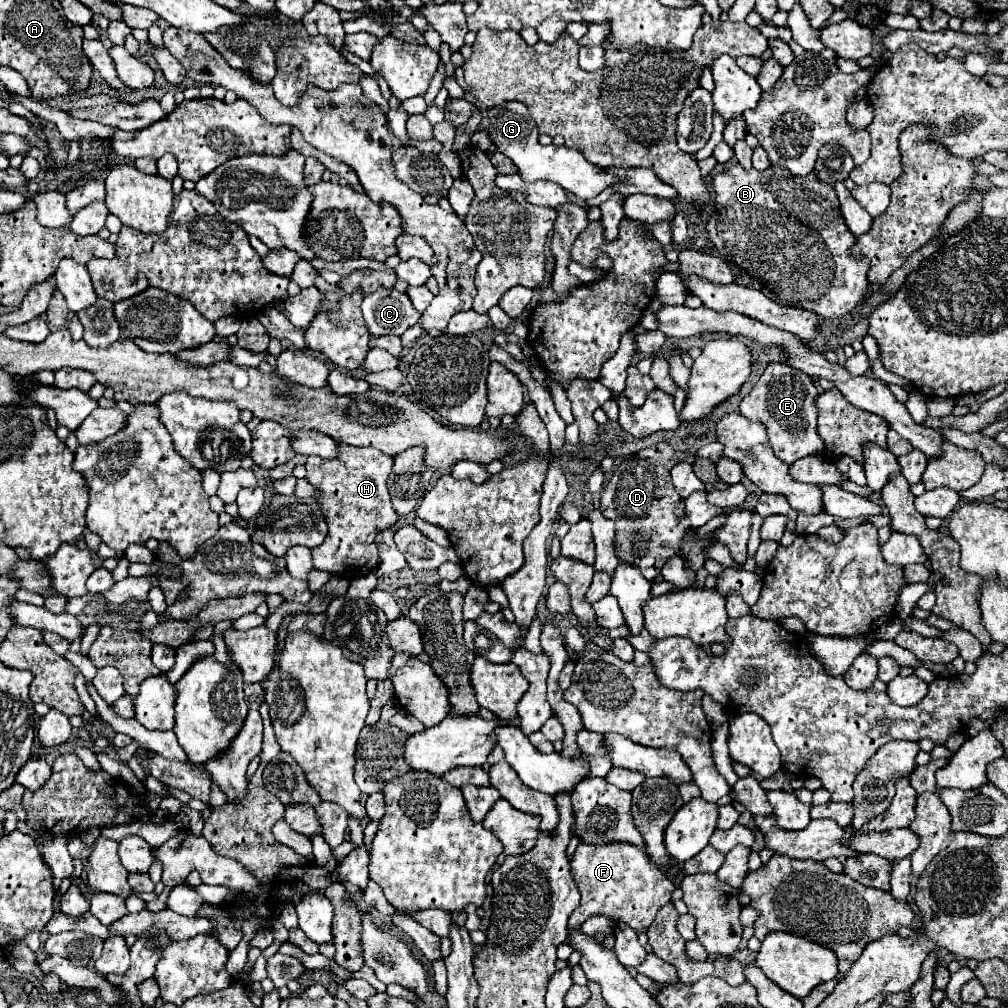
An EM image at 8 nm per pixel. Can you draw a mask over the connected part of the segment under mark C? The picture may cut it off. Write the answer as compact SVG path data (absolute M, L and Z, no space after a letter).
M385 287L369 293L363 299L361 311L371 337L403 335L421 317L421 313L411 305L407 293Z

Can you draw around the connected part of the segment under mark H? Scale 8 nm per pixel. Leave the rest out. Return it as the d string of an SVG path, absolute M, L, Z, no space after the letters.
M341 443L339 447L341 453L333 461L325 461L323 457L311 455L305 463L305 479L321 493L321 497L317 497L317 503L329 525L325 541L311 553L315 569L353 581L361 575L375 571L375 567L379 565L375 537L387 527L395 525L399 519L387 491L387 477L391 475L393 457L373 447L361 449Z

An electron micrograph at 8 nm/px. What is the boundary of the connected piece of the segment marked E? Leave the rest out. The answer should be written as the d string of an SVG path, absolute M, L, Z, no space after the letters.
M771 363L759 377L753 391L741 401L741 415L749 421L759 421L767 427L767 437L773 453L785 461L795 463L807 455L823 453L823 439L817 435L817 399L819 391L813 379L785 363Z

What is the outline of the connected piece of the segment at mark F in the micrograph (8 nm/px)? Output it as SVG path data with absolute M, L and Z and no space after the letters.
M599 841L595 845L579 843L571 859L571 875L581 893L581 905L569 917L571 925L583 925L591 915L607 915L615 923L623 921L637 933L647 931L657 911L671 901L675 883L661 869L649 865L649 857L635 845L621 841Z

